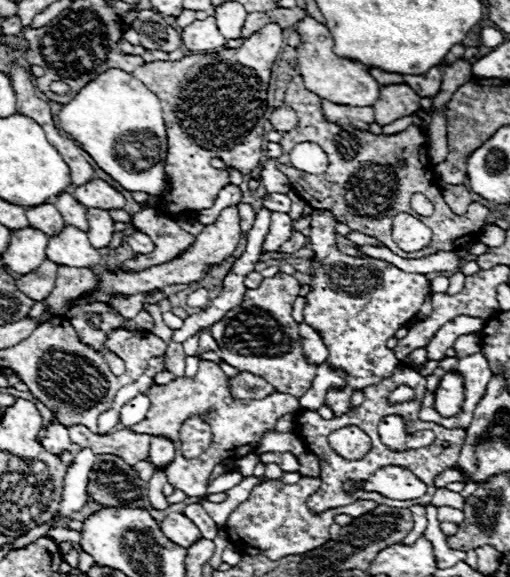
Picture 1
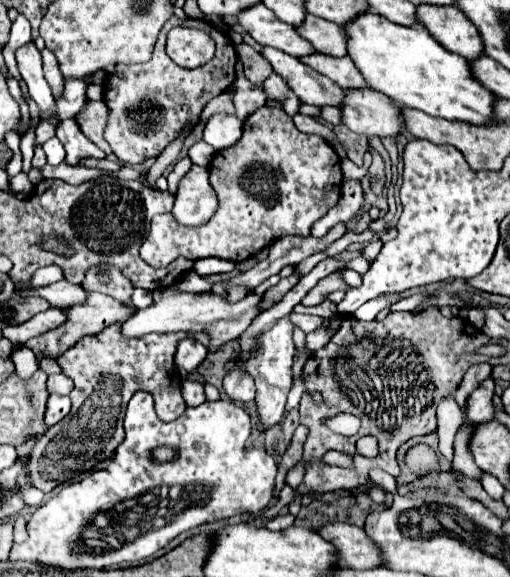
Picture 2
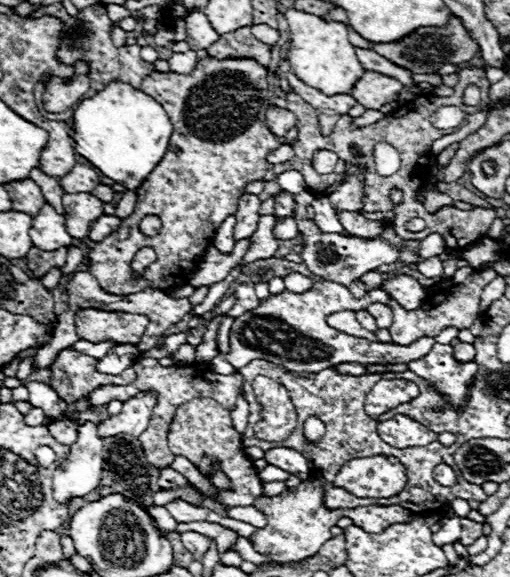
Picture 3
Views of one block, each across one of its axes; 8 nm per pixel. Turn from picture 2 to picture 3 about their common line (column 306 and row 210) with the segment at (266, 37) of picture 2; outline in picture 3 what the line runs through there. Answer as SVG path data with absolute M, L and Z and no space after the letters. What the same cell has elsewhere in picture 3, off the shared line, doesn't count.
M44 204L40 214L34 218L30 236L32 236L32 244L46 252L58 250L62 246L64 248L72 246L72 236L66 230L66 218L58 214L50 204Z

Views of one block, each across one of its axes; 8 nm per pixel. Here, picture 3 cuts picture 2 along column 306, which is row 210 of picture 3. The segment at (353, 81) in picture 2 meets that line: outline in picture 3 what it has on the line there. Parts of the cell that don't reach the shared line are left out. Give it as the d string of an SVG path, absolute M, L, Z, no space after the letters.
M36 168L36 172L32 172L30 178L40 186L40 190L42 190L44 196L46 196L46 202L48 202L52 208L56 208L56 212L64 214L64 206L62 206L64 190L62 190L62 186L60 186L60 180L56 180L56 178L52 178L52 176L46 176L46 174L44 174L42 170L38 170L38 168Z

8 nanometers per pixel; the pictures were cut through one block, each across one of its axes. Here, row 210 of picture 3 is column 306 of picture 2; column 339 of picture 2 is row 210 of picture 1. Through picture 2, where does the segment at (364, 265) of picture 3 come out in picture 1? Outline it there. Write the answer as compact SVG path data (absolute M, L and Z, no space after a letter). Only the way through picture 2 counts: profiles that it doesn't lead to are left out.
M283 193L266 194L266 208L268 210L278 210L278 212L290 212L290 198Z

